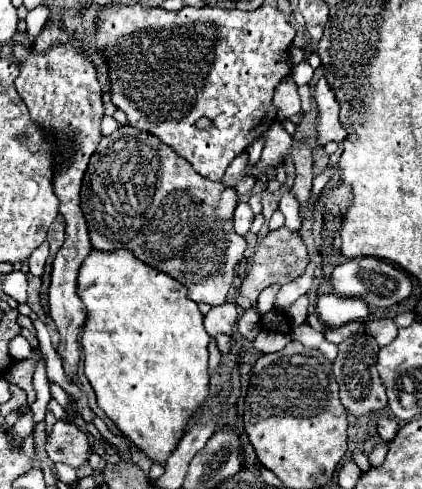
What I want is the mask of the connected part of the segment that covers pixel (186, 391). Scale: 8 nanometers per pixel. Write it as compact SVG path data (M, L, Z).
M126 249L90 251L80 267L78 295L88 307L88 319L82 329L84 375L96 393L98 407L148 459L164 467L188 421L210 395L206 349L210 337L202 325L200 309L188 297L186 285L134 259Z

